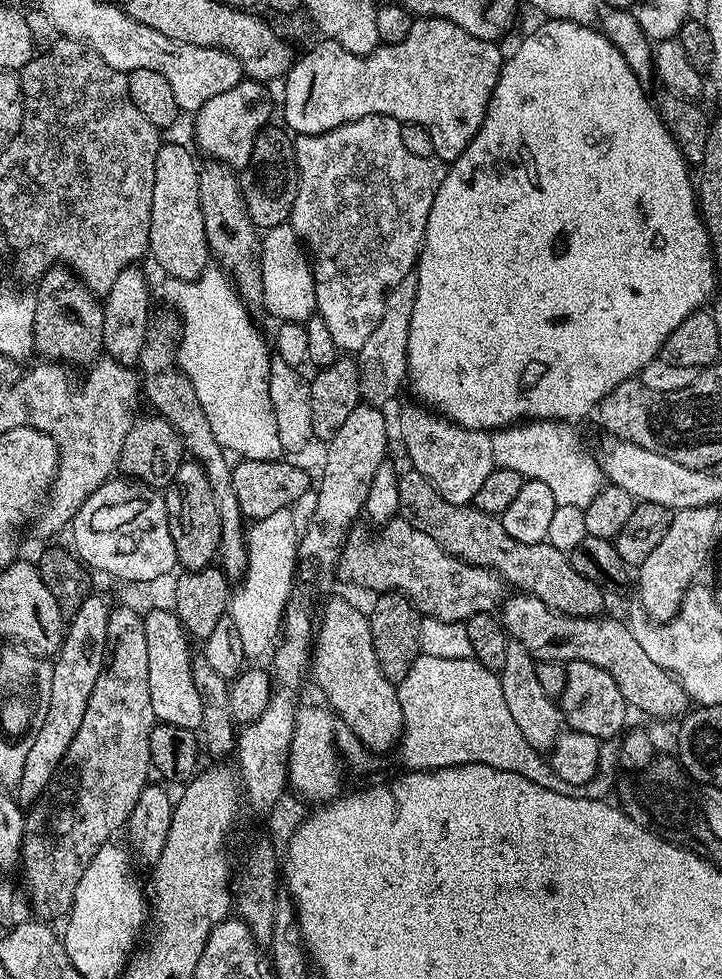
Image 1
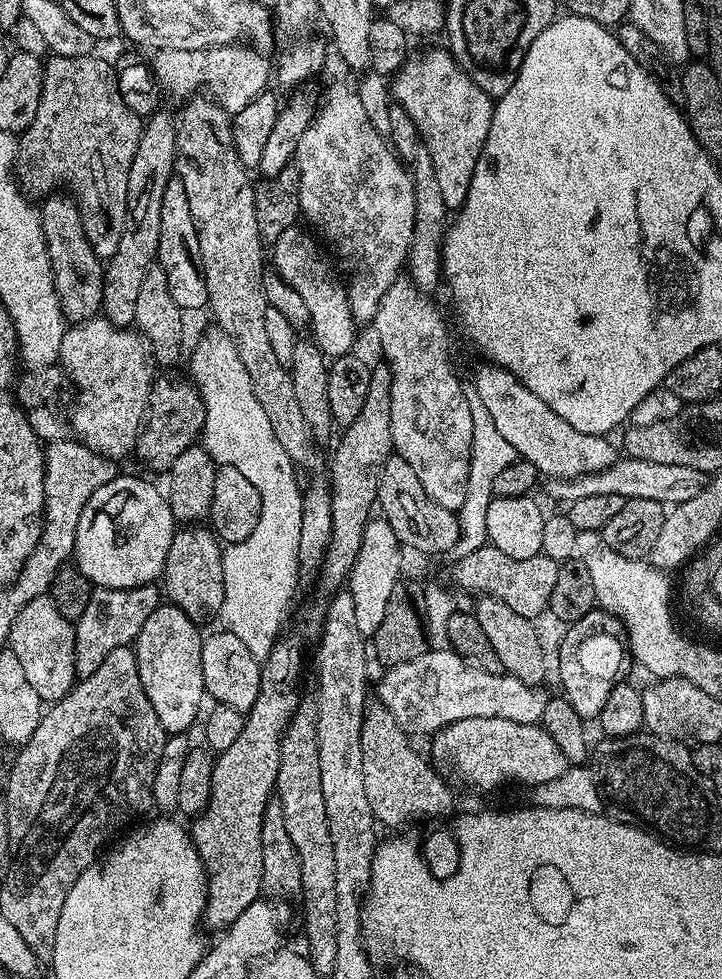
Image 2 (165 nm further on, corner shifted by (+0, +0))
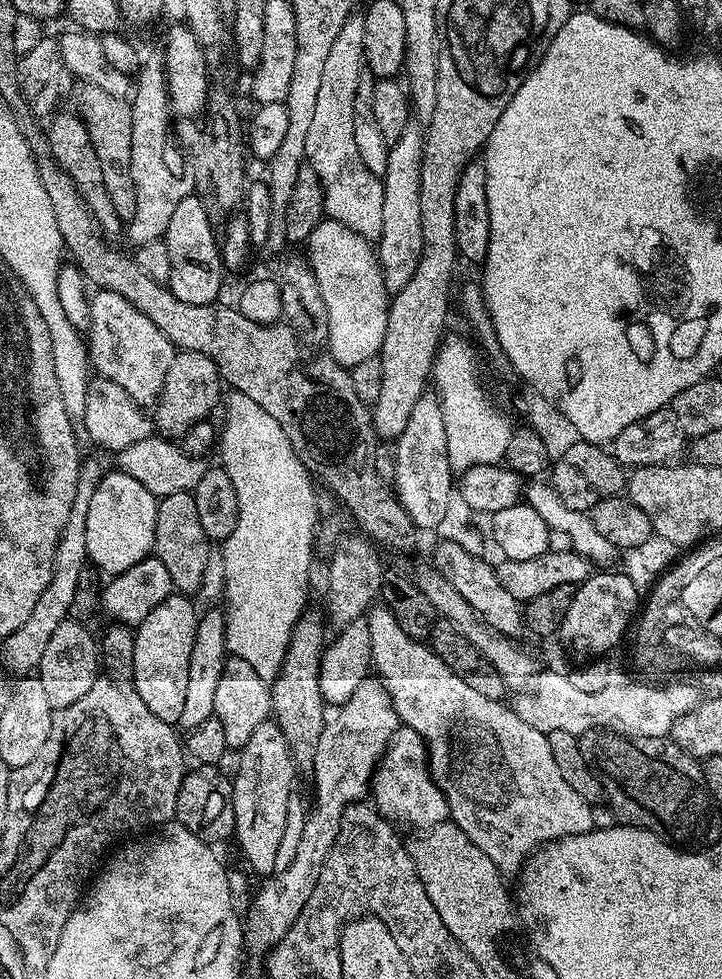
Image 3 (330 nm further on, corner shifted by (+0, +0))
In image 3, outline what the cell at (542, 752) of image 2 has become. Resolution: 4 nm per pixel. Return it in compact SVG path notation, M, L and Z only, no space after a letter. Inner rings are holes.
M400 727L392 742L388 745L380 767L372 777L370 789L374 807L385 820L393 825L409 824L423 834L440 824L449 823L448 803L442 790L432 781L432 773L428 771L428 748L413 728Z

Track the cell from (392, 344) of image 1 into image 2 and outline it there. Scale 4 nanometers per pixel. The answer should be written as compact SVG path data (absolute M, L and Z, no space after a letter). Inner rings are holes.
M423 146L418 150L418 154L414 154L414 158L410 162L410 171L414 182L416 221L406 261L406 272L418 286L418 290L432 294L435 293L435 288L439 284L441 287L442 284L440 250L446 225L450 220L450 209L446 206L446 201L442 199L442 193L438 187L438 170L434 170L434 158L430 158L430 154Z

